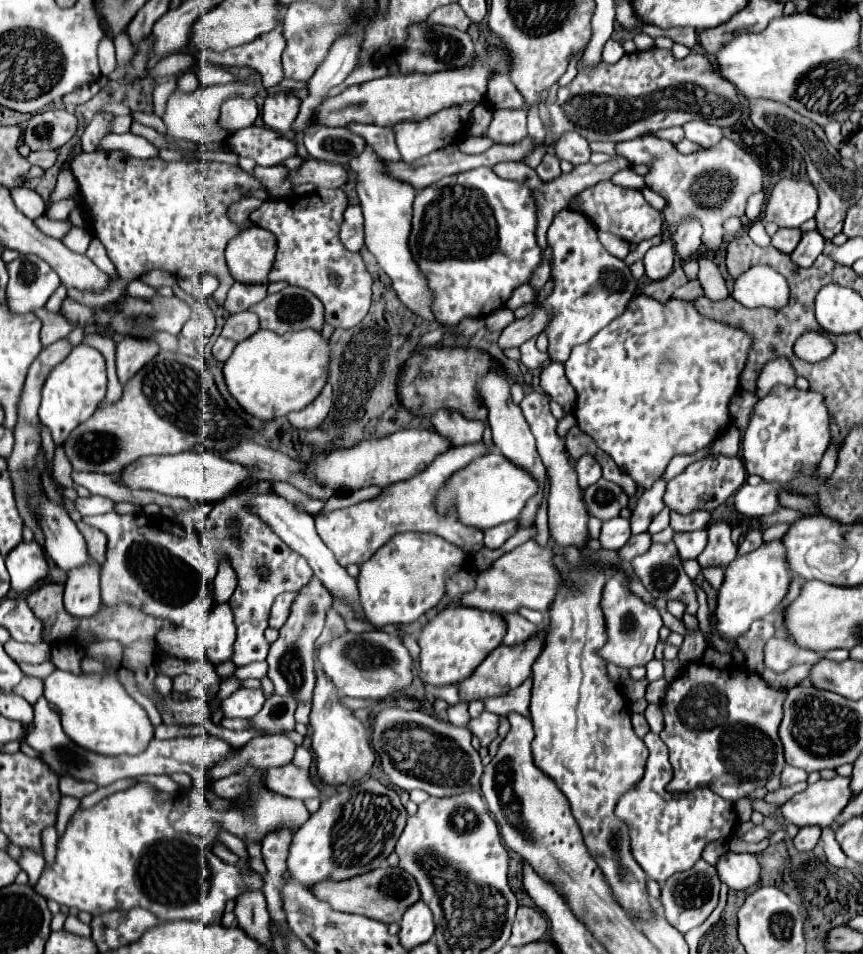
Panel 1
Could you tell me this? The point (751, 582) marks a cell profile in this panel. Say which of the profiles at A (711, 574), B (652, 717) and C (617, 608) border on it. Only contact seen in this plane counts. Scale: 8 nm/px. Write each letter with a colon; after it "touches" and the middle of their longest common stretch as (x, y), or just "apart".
A: touches (722, 580)
B: apart
C: apart

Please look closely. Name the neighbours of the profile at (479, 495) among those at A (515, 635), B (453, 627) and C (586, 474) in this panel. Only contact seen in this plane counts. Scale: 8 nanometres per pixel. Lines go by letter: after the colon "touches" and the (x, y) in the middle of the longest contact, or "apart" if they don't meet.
A: apart
B: apart
C: apart

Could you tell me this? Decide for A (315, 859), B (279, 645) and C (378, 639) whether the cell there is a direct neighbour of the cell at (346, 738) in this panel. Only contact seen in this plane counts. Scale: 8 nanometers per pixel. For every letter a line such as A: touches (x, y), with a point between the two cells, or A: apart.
A: touches (360, 780)
B: touches (315, 682)
C: touches (328, 678)

